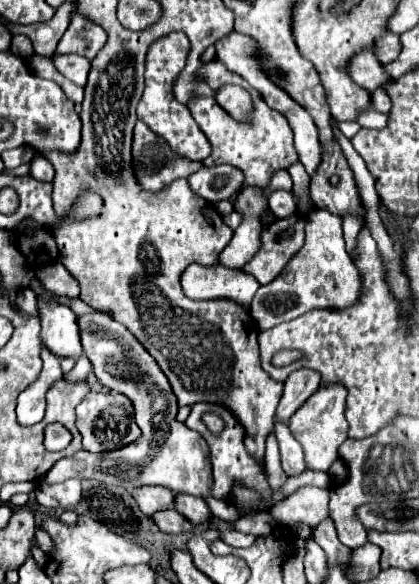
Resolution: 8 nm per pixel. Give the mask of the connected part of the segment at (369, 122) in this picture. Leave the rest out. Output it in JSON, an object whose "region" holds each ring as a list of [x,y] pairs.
{"region":[[[369,110],[369,112],[363,112],[357,122],[363,126],[363,128],[375,128],[375,130],[381,130],[387,126],[387,120],[389,120],[389,114],[381,114],[377,110]]]}

